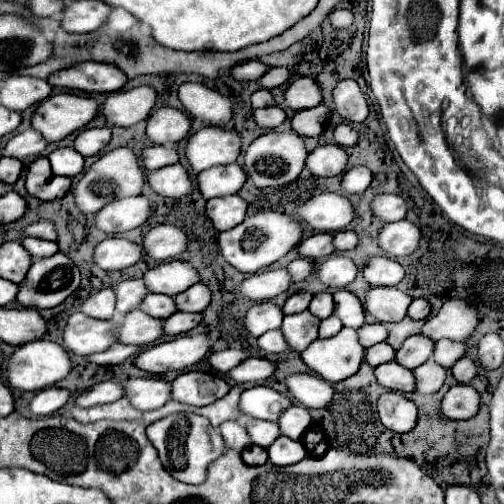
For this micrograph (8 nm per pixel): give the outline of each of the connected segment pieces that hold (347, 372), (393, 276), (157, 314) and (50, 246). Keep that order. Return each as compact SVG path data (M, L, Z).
M343 328L339 334L311 342L303 352L303 362L327 382L339 382L359 370L365 348L359 342L357 330Z
M377 256L367 260L367 272L363 268L363 276L371 286L397 286L403 280L405 270L397 260Z
M147 294L147 298L141 302L141 310L145 310L153 318L167 318L177 312L175 298L165 294Z
M23 238L21 244L29 250L29 254L33 258L45 258L49 254L59 252L57 242L49 242L49 240L39 240L39 238Z

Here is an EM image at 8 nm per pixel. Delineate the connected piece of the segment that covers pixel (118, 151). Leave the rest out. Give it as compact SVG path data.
M115 148L107 154L103 154L97 162L93 162L93 166L83 174L83 178L77 180L75 188L73 188L73 196L77 206L85 212L85 214L95 214L99 212L107 202L113 202L115 198L125 198L125 196L139 196L141 188L143 188L145 176L139 164L139 158L135 156L135 152L131 148Z

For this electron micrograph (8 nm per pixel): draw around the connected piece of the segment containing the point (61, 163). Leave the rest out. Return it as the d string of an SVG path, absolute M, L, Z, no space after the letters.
M59 148L51 152L51 168L57 176L75 178L83 170L83 156L75 148Z

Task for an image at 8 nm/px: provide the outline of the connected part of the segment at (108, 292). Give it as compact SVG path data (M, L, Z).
M107 286L97 294L93 294L89 300L85 300L85 304L81 306L81 312L91 318L111 320L115 316L115 288Z

